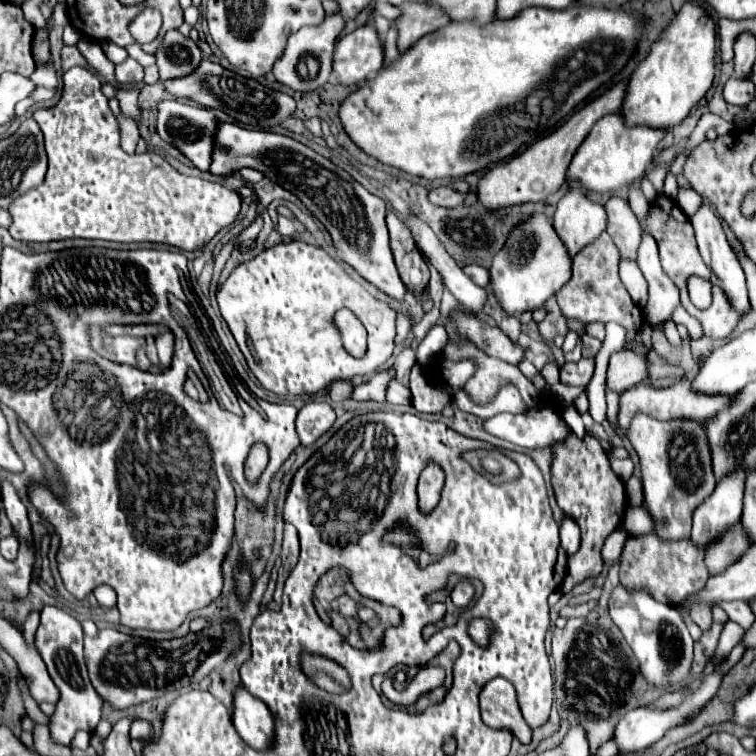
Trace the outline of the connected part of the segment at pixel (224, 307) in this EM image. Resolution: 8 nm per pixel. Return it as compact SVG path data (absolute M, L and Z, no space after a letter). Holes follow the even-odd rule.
M289 241L279 243L275 247L263 249L253 259L237 265L227 281L219 287L216 293L217 302L223 319L227 321L229 329L244 355L253 375L259 383L277 393L277 395L311 395L323 391L337 379L351 379L355 375L369 375L377 371L393 353L393 339L395 339L395 309L387 303L375 299L369 291L365 291L357 281L353 281L343 267L329 257L327 251L315 247L305 241ZM339 309L351 309L359 321L363 321L369 333L369 347L365 359L351 357L343 345L339 343L339 333L333 327L331 319ZM245 337L251 337L253 347L259 355L259 365L253 361Z

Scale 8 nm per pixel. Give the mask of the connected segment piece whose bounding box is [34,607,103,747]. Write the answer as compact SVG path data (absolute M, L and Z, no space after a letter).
M43 607L41 611L41 625L35 633L35 647L39 649L47 671L57 685L61 697L55 705L53 715L49 717L49 733L53 743L71 747L75 731L89 731L92 733L97 727L102 715L103 701L95 693L87 677L87 665L83 657L83 631L77 619L67 615L59 607Z

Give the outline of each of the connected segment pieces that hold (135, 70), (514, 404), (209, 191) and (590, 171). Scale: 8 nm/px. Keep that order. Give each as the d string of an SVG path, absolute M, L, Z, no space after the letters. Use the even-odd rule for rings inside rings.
M127 57L125 63L115 65L115 77L119 83L141 83L143 67L139 63L135 63L131 57Z
M505 385L491 405L475 405L473 401L469 401L469 397L465 397L463 391L459 391L459 395L461 395L463 413L473 413L481 419L489 419L499 413L525 413L527 411L527 407L523 405L523 399L519 397L519 391L513 385Z
M73 67L63 73L63 83L61 101L55 107L33 113L45 135L48 169L39 187L9 205L13 217L9 233L13 239L29 243L63 239L151 241L195 251L233 223L233 215L239 215L241 209L241 199L235 191L221 183L183 175L157 153L129 155L119 147L119 125L107 97L101 93L101 81L95 71ZM195 217L213 217L213 221L217 217L219 225L199 225Z
M619 111L605 115L577 149L569 165L567 177L577 177L585 185L585 189L593 193L611 193L619 187L627 187L645 175L645 169L651 163L653 153L657 151L657 145L663 141L665 135L667 129L653 129L647 125L627 127Z

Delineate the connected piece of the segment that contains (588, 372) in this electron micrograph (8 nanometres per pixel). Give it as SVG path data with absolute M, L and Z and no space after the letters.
M581 359L577 363L565 363L561 367L561 383L565 385L589 385L595 371L595 359Z

